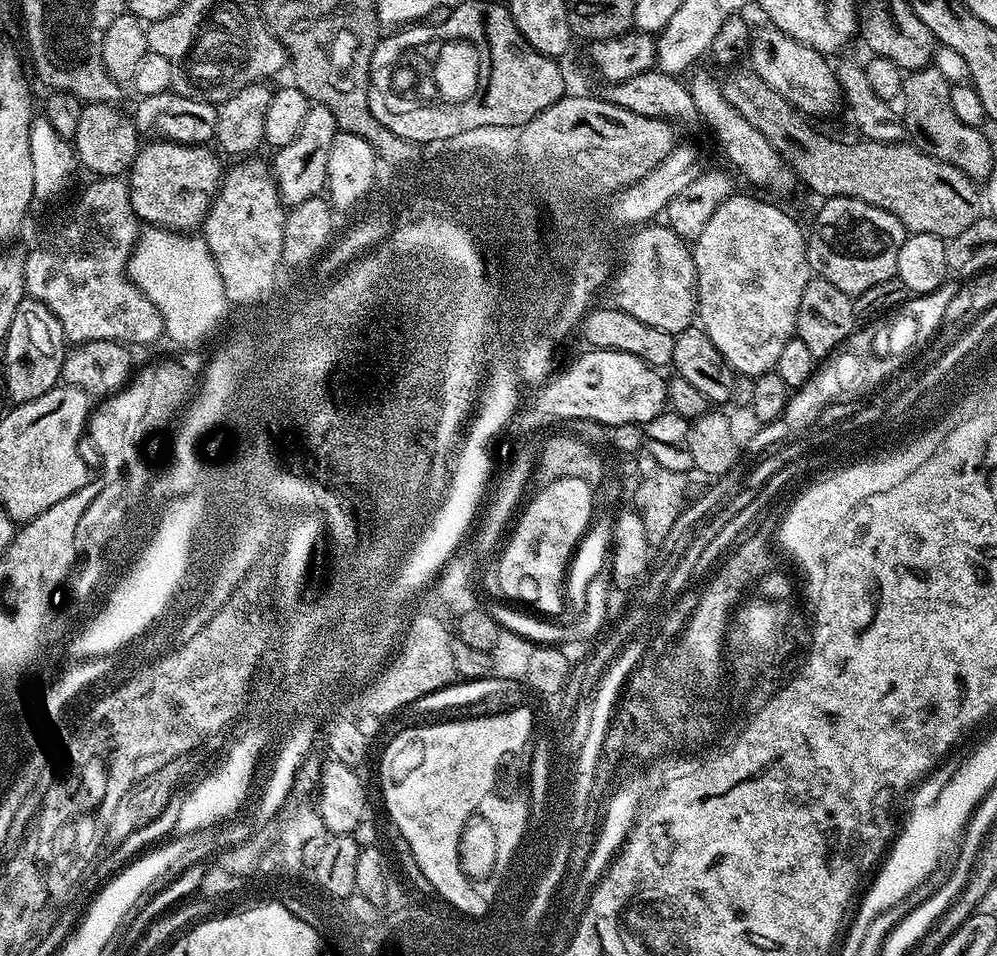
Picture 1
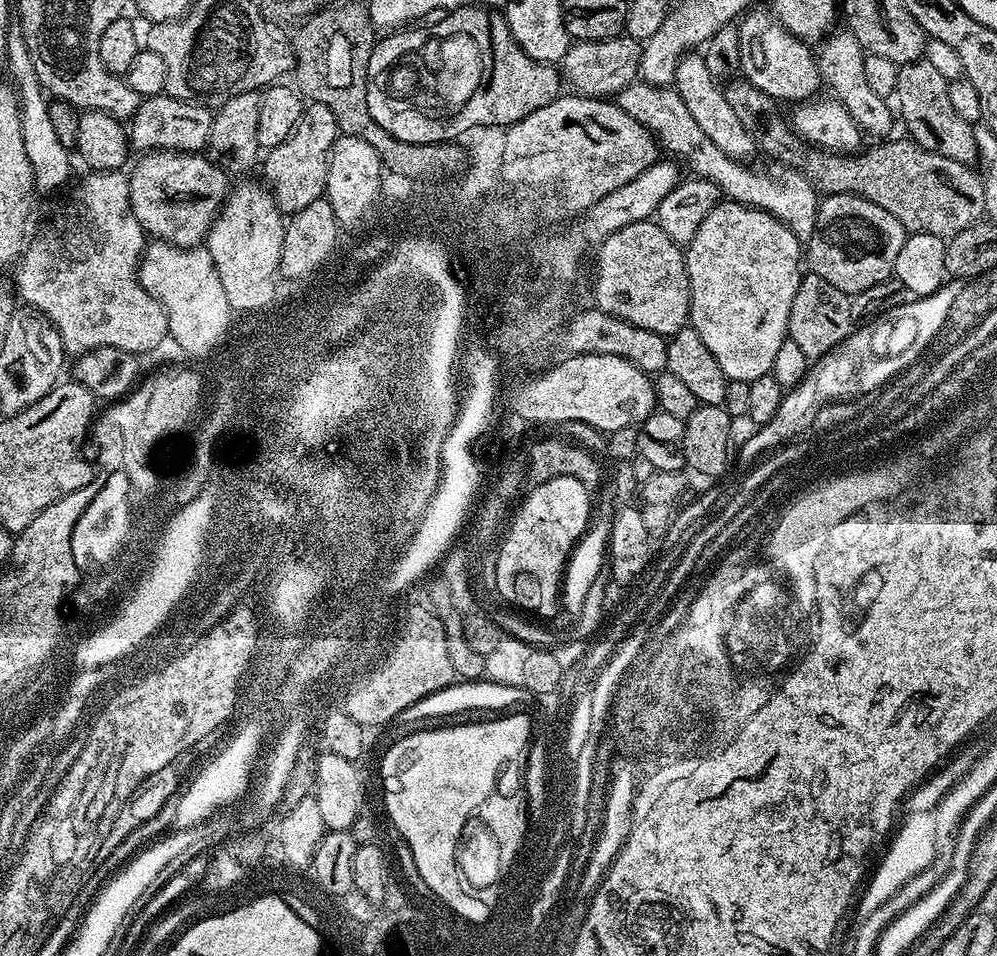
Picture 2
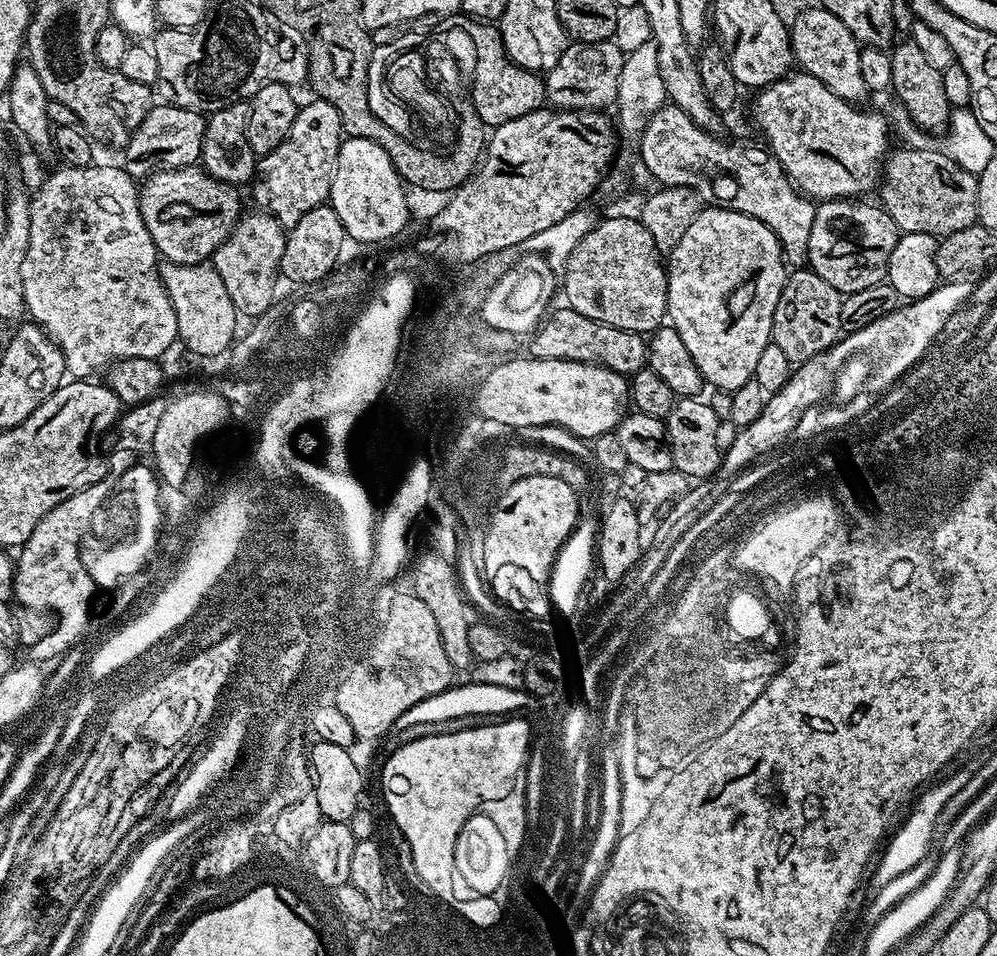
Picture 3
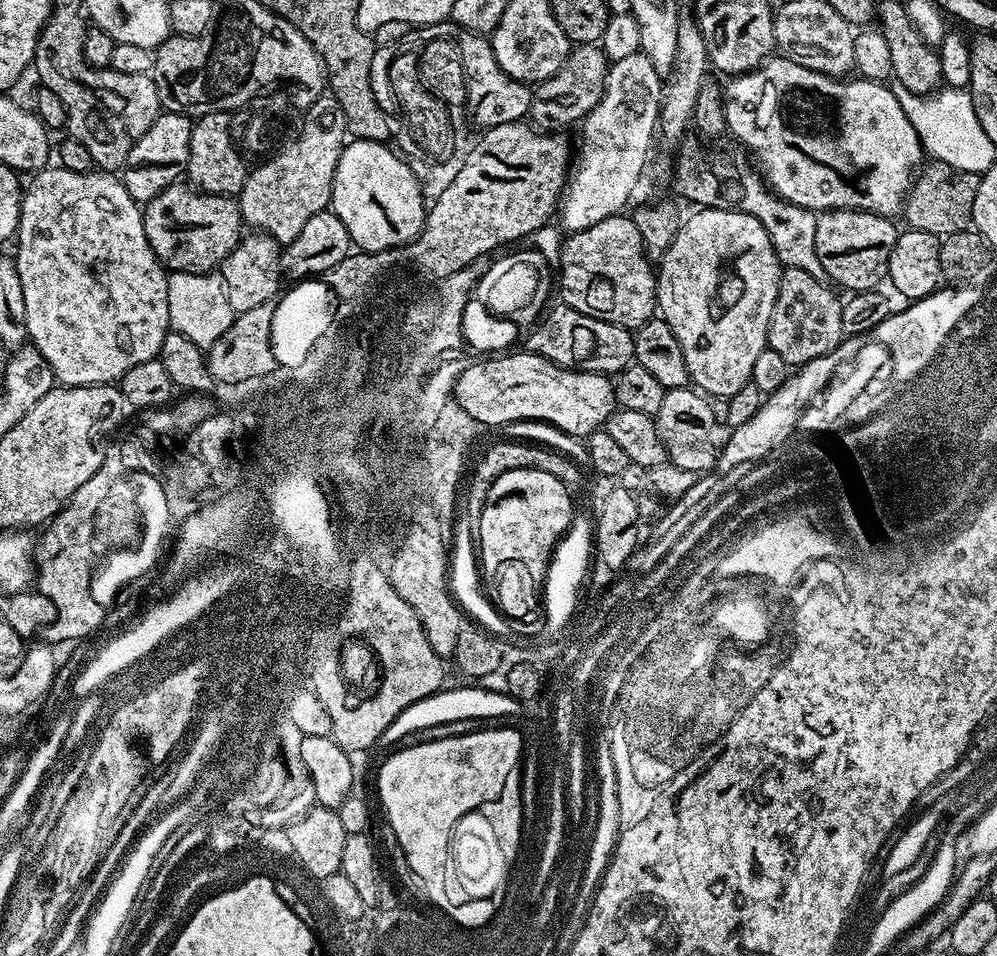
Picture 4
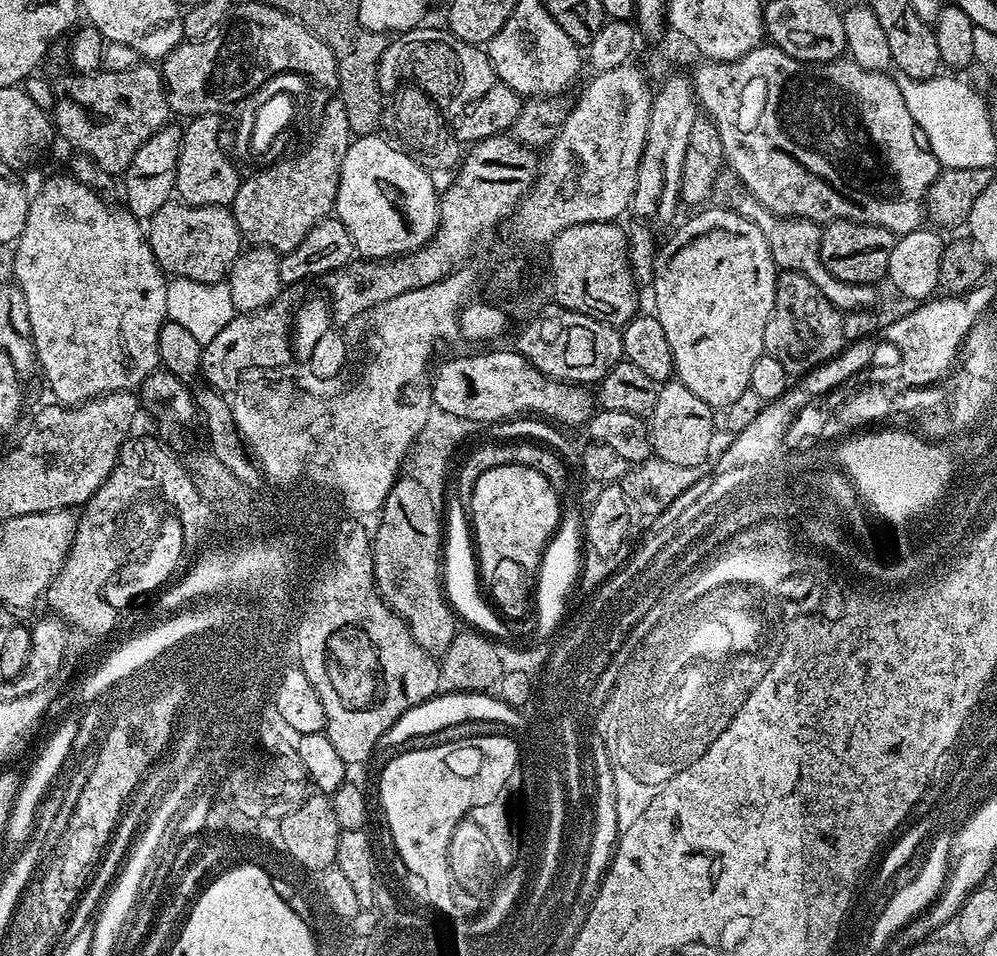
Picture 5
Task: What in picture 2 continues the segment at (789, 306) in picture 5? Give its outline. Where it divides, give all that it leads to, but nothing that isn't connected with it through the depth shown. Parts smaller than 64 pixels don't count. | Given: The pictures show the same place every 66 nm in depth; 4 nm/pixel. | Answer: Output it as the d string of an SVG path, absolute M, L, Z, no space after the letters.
M805 275L794 294L792 304L788 307L787 339L795 342L798 350L802 350L802 354L806 354L809 361L813 361L836 348L851 335L853 329L852 301L849 293L838 290L838 286L830 286L826 278Z

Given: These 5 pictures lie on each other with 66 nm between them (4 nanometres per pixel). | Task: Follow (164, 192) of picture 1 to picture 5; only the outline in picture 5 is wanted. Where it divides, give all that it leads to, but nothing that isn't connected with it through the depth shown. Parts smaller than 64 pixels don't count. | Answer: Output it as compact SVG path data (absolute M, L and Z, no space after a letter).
M169 202L147 221L146 235L154 258L169 277L203 284L221 283L242 251L242 237L236 219L227 207Z

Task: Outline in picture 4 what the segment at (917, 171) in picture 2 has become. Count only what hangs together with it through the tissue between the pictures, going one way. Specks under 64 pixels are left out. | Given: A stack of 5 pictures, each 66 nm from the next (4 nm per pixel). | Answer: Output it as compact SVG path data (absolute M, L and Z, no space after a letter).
M940 160L925 163L904 199L902 220L908 223L905 225L911 231L925 232L937 238L967 232L972 222L974 194L978 194L979 185L980 176L975 172L963 172Z

